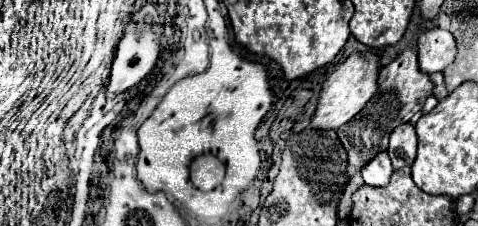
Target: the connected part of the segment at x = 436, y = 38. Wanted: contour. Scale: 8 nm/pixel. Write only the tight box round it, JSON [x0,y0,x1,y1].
[418,28,456,74]

